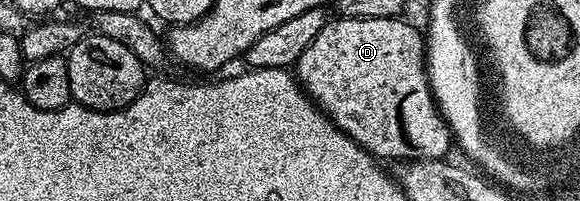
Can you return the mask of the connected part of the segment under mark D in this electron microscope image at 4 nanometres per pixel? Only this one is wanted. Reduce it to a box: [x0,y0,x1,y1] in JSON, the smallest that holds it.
[294,17,454,161]

